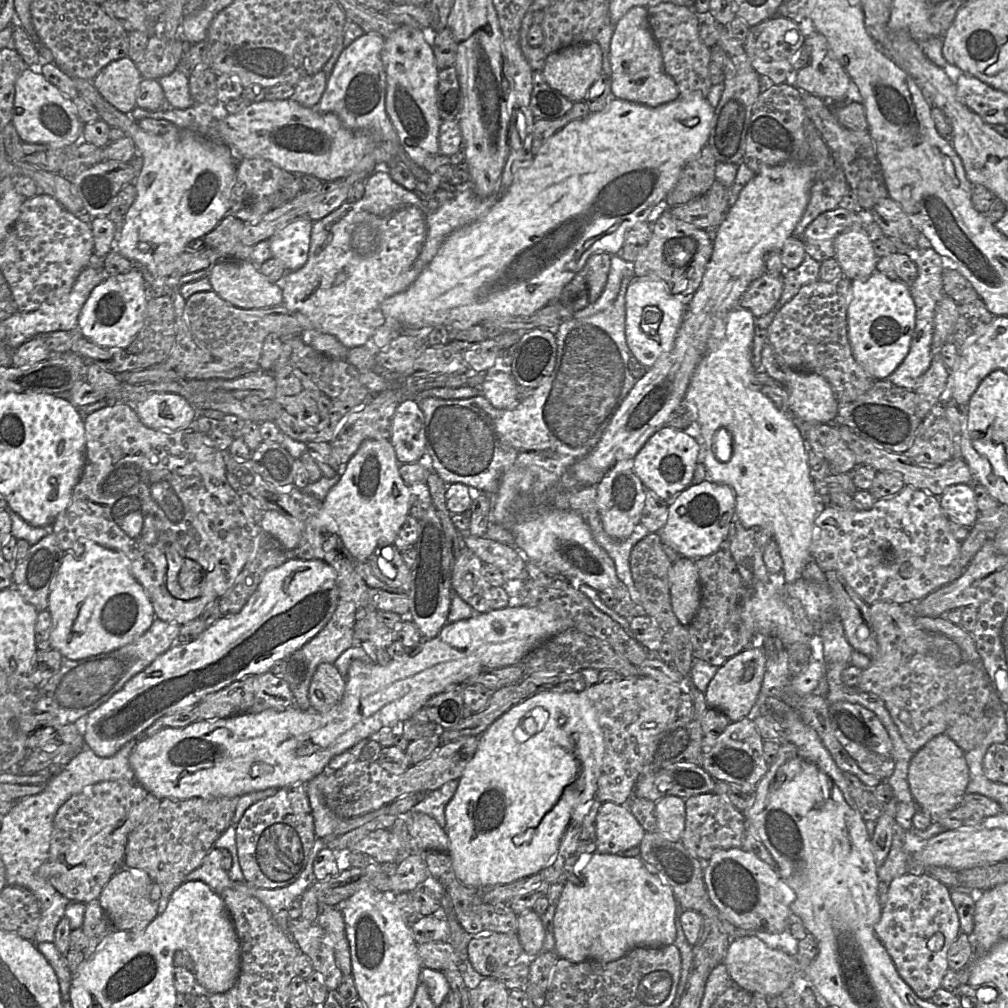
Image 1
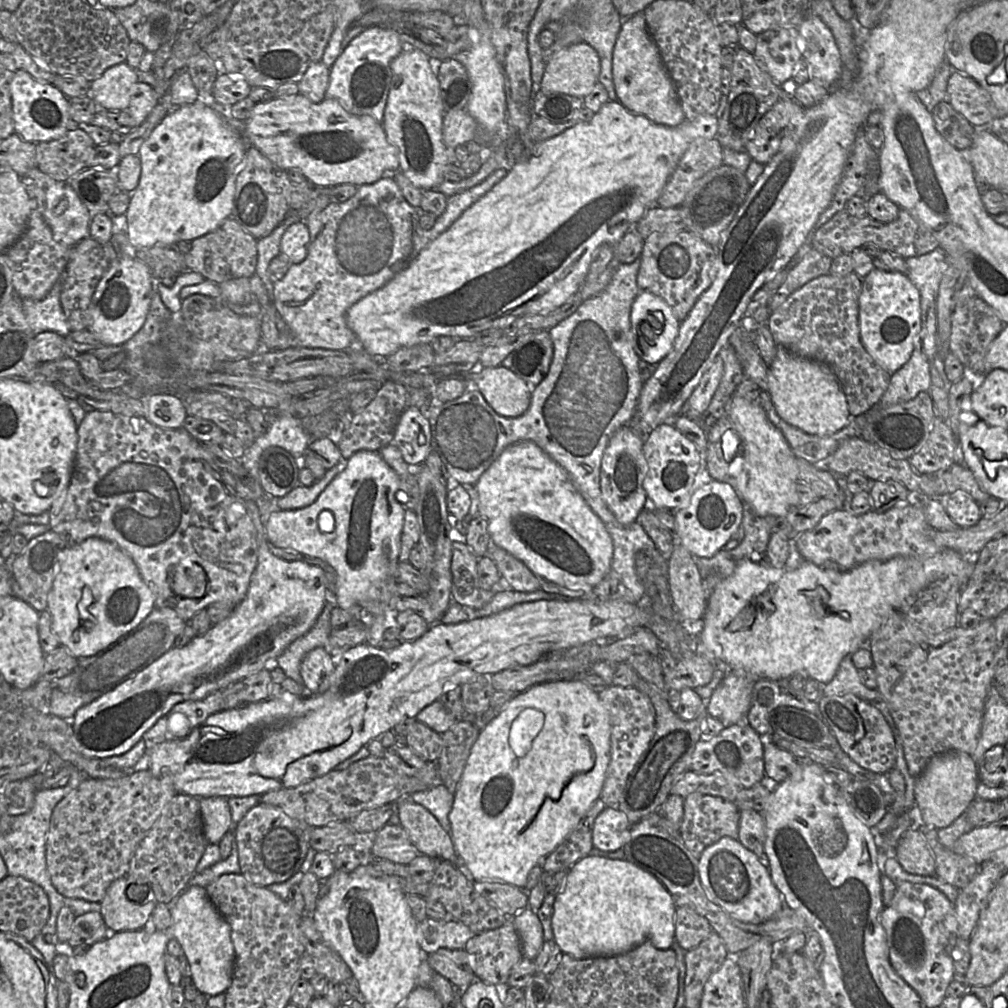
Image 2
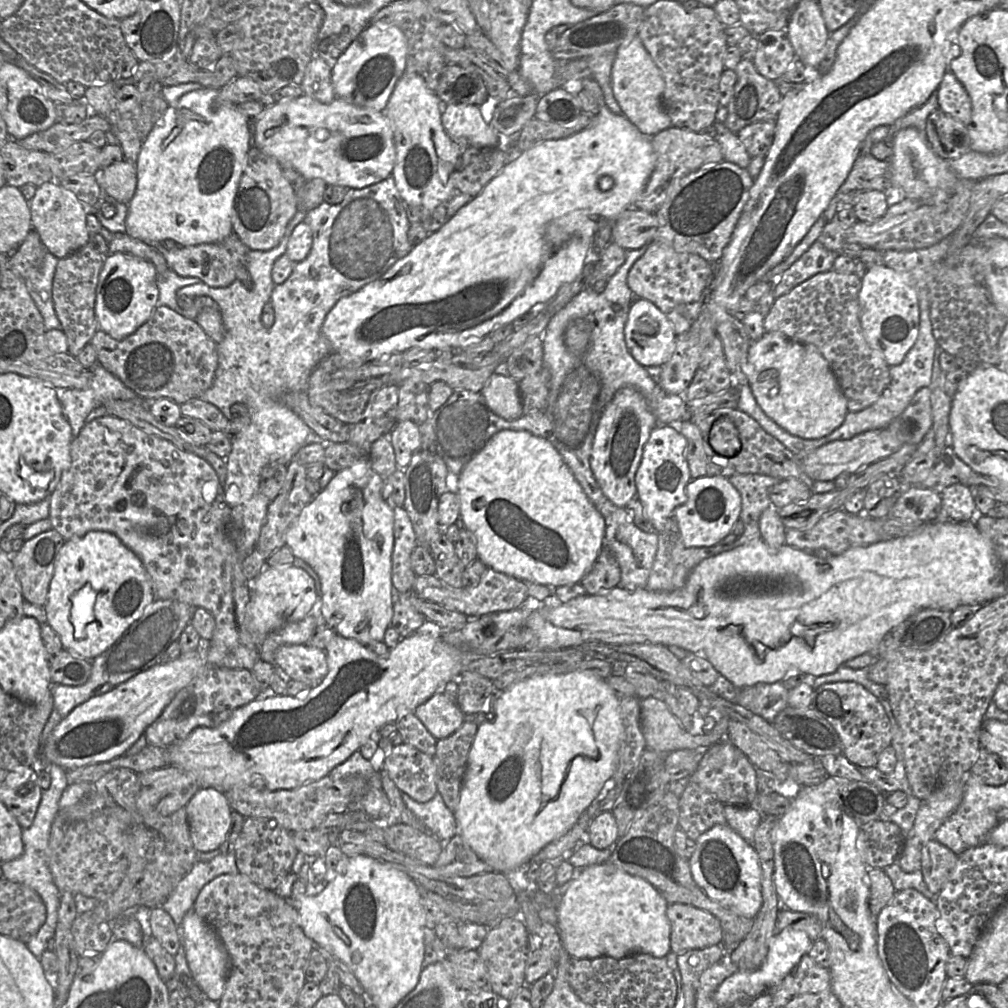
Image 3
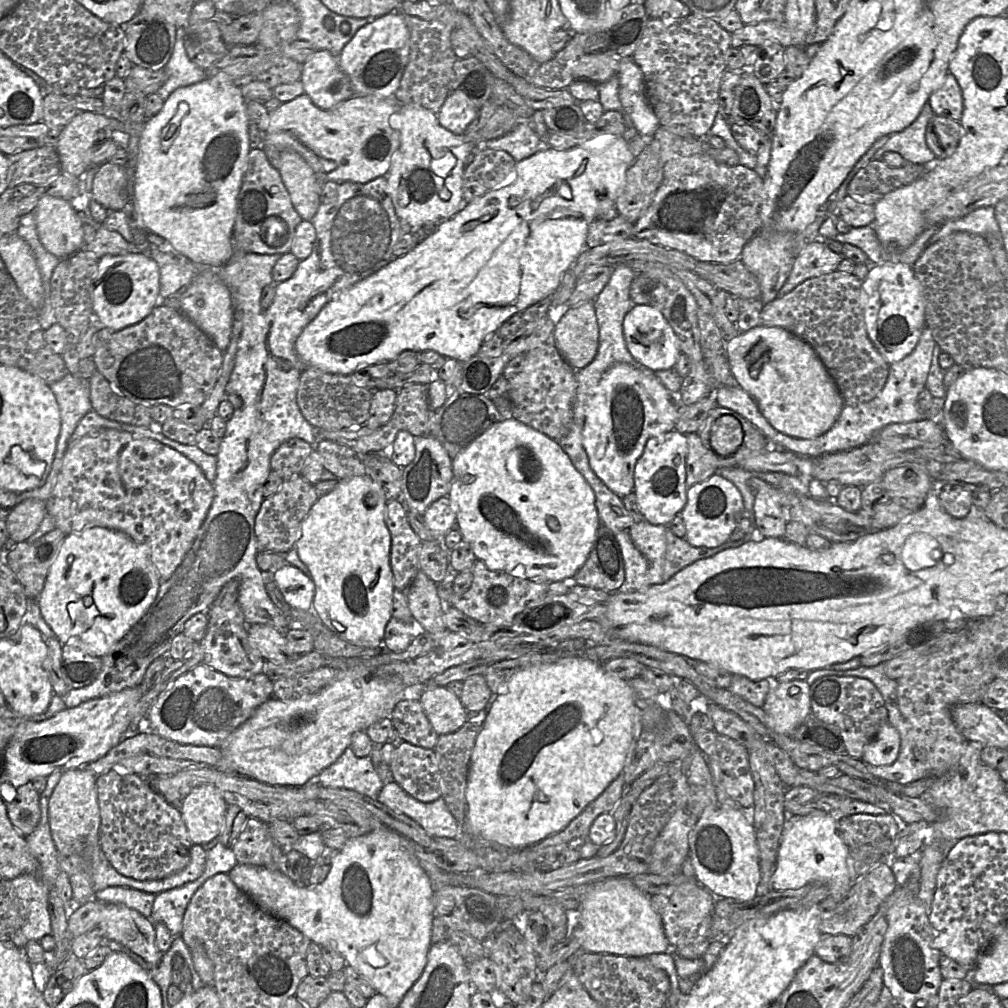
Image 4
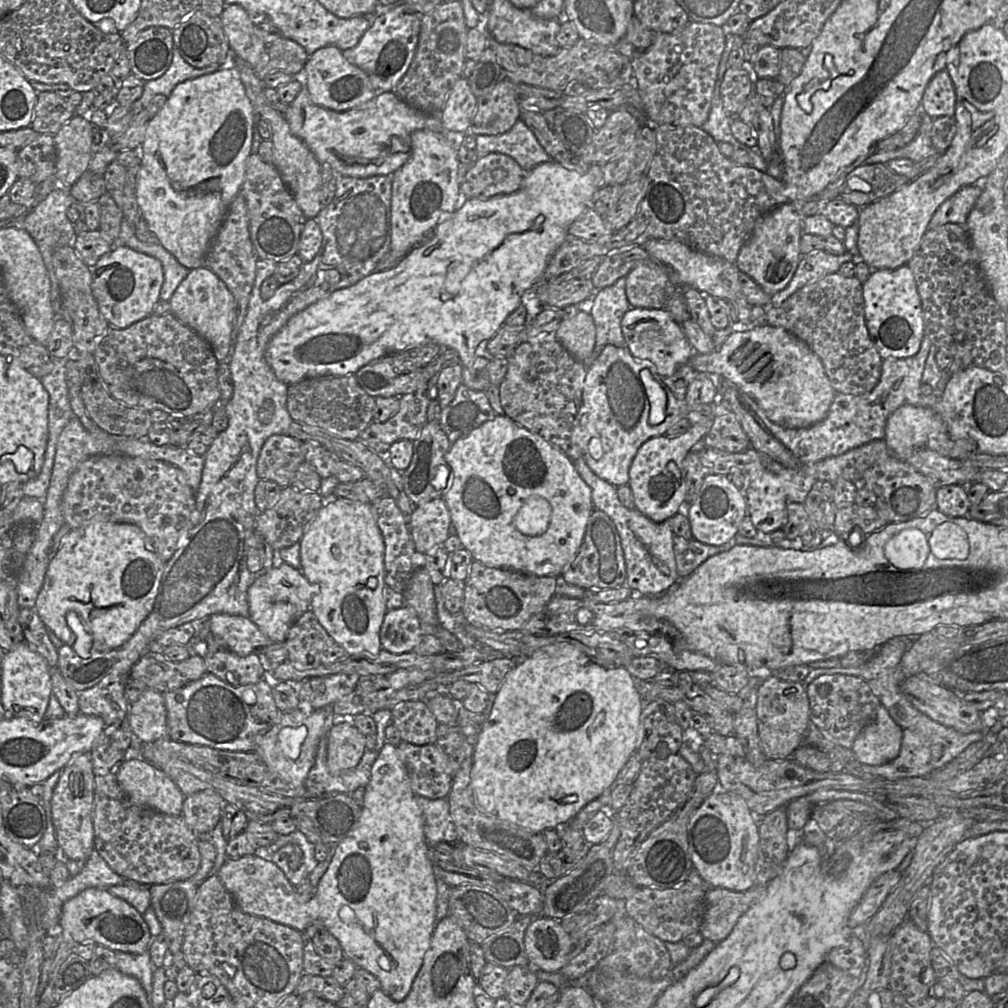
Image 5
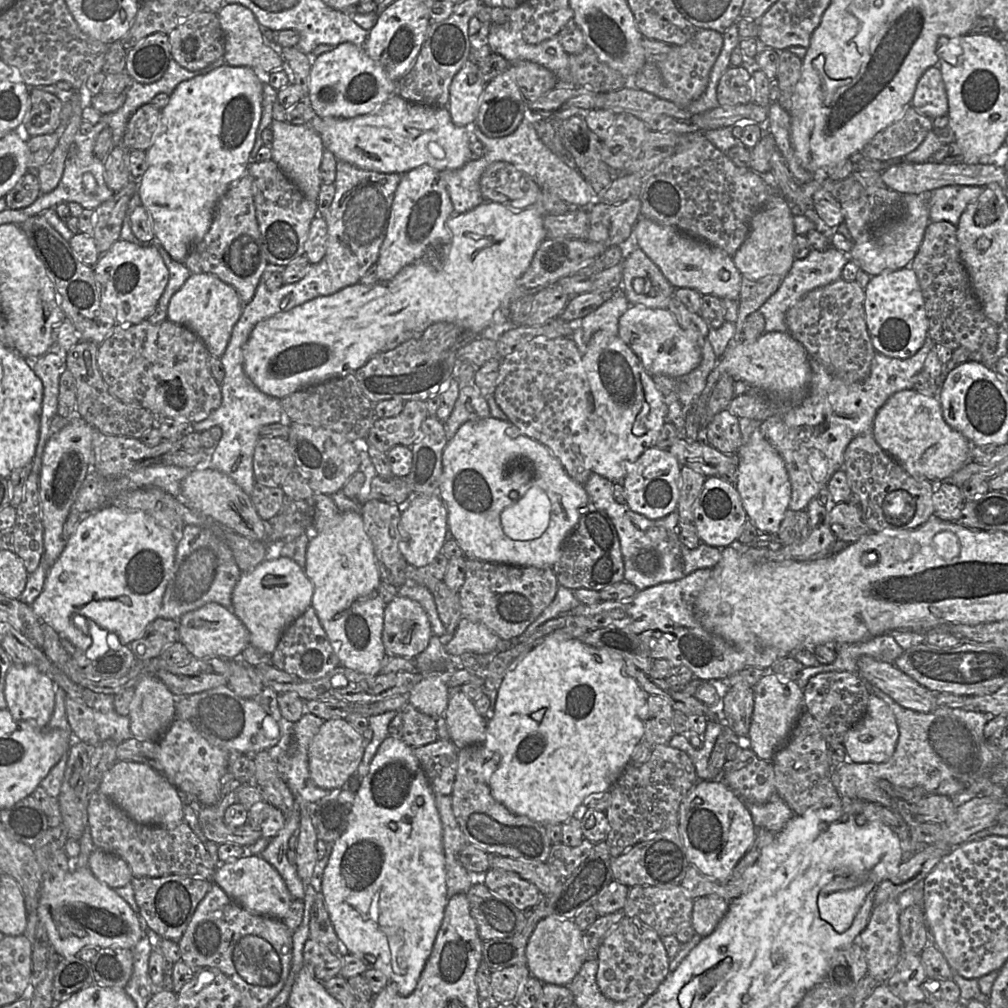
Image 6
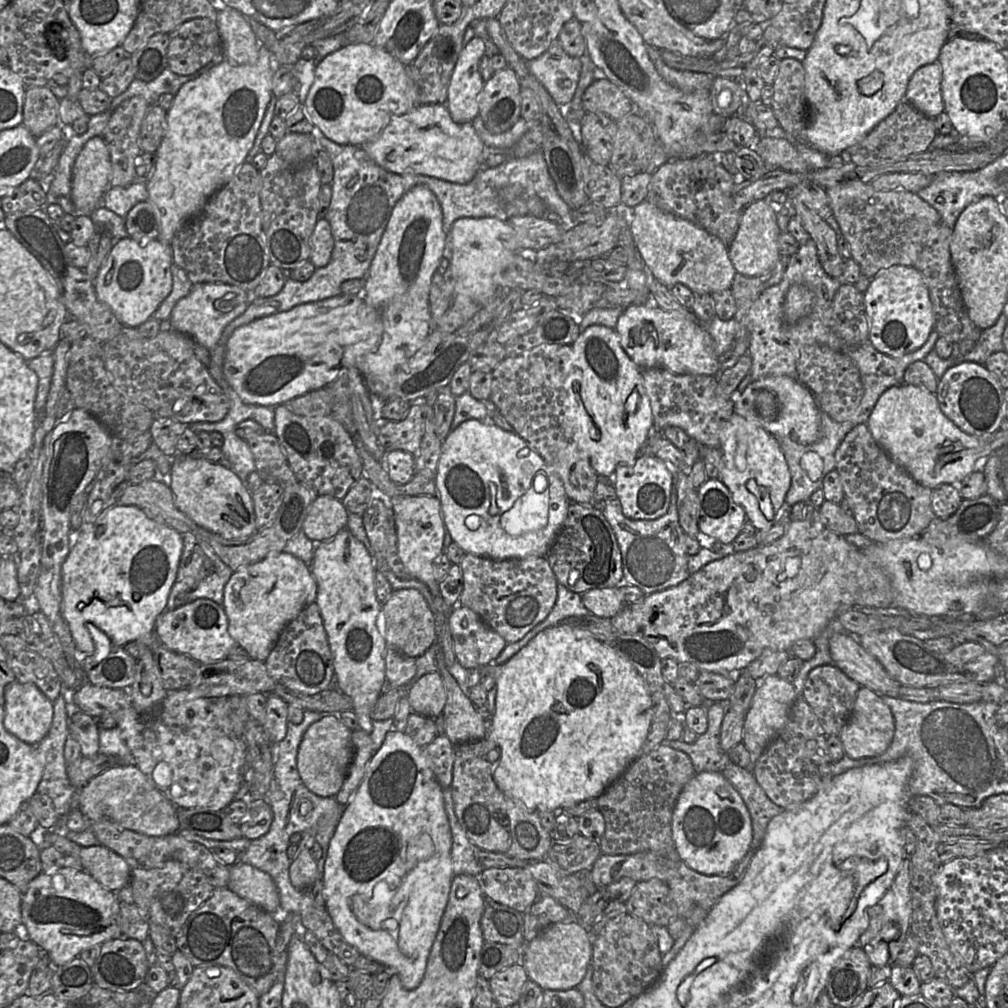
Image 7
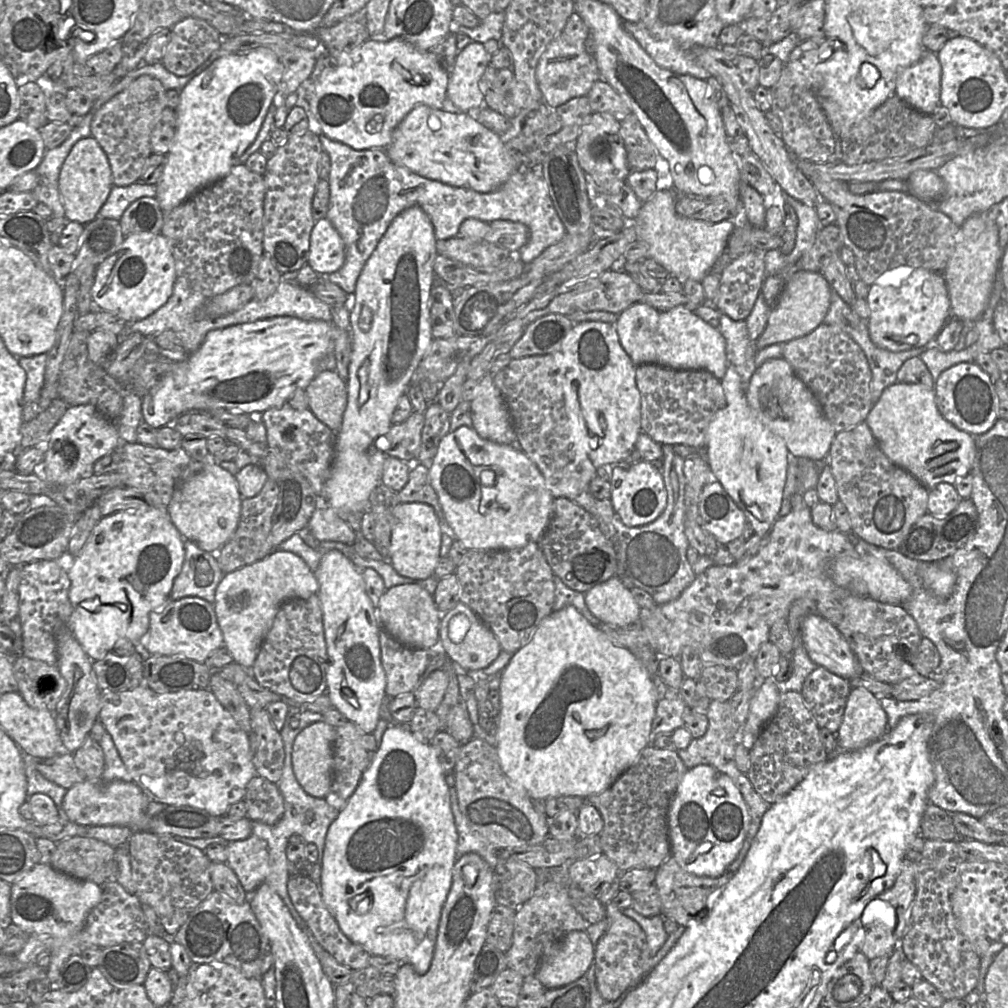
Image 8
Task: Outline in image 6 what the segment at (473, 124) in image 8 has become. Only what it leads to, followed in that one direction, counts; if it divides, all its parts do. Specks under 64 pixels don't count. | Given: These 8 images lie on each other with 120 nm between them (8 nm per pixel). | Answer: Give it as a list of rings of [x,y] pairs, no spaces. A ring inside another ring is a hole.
[[[398,94],[391,96],[369,114],[347,119],[321,118],[316,115],[309,125],[320,135],[324,148],[331,151],[338,160],[348,162],[365,170],[404,174],[423,164],[427,164],[442,172],[458,169],[469,160],[470,127],[454,124],[446,107],[431,107],[412,103]]]

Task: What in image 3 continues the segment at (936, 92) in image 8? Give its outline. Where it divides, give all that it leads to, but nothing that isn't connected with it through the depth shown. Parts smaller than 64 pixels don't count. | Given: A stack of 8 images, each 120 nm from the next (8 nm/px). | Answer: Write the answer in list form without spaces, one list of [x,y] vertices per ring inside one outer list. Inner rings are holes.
[[[952,71],[945,72],[937,89],[937,96],[941,110],[966,126],[970,123],[972,114],[970,96]]]

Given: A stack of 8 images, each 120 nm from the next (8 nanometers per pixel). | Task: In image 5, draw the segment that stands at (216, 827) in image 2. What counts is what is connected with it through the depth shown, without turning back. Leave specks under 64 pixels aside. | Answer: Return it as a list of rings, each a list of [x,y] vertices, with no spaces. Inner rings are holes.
[[[203,790],[185,796],[182,817],[196,836],[211,833],[221,820],[223,799],[212,790]]]

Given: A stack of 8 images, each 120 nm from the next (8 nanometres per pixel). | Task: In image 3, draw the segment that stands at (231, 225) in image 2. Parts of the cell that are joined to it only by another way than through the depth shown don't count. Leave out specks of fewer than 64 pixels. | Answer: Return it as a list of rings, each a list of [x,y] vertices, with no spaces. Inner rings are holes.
[[[235,233],[217,243],[201,243],[194,246],[184,246],[178,249],[168,249],[161,242],[152,242],[154,247],[165,258],[168,268],[183,277],[198,277],[212,287],[229,286],[236,279],[236,267],[244,264],[250,250]]]

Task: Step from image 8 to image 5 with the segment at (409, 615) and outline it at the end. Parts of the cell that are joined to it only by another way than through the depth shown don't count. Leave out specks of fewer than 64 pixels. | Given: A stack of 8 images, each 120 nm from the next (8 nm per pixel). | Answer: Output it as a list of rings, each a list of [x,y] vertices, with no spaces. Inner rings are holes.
[[[404,605],[386,613],[380,629],[380,642],[385,650],[402,654],[412,652],[422,635],[416,611],[413,607]]]

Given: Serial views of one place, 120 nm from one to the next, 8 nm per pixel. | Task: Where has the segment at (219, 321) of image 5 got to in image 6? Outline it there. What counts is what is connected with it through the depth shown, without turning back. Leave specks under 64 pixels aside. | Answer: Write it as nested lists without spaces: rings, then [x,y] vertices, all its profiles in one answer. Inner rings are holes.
[[[191,273],[183,286],[172,296],[167,319],[189,327],[202,339],[211,355],[221,358],[243,308],[237,291],[231,285],[212,274]]]

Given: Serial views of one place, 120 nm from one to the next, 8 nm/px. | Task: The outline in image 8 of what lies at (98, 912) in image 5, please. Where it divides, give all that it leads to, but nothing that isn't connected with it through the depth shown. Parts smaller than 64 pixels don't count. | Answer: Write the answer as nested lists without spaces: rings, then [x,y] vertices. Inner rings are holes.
[[[37,864],[11,884],[9,922],[31,936],[52,939],[47,978],[53,986],[64,964],[74,955],[74,936],[83,929],[87,915],[100,902],[101,897],[101,886],[73,878],[46,864]]]

